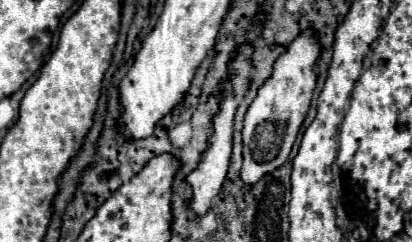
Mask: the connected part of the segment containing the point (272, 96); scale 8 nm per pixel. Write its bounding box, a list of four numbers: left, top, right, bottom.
[240,29,320,187]

